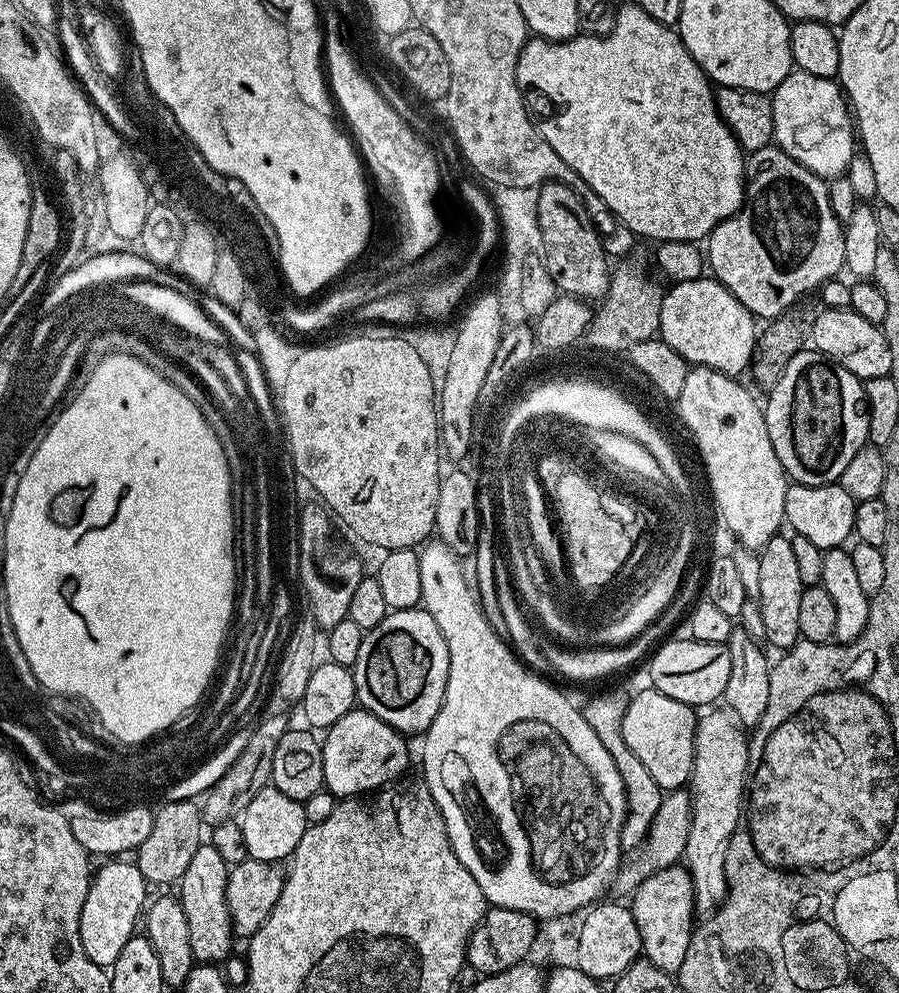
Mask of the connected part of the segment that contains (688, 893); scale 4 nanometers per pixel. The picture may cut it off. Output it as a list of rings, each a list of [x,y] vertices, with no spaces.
[[[675,866],[658,870],[646,878],[631,897],[630,907],[634,922],[638,922],[643,959],[649,960],[663,972],[679,973],[694,931],[692,916],[697,915],[694,882],[687,867]]]

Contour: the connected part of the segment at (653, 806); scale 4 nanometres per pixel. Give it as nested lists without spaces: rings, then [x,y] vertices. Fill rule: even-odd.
[[[604,692],[601,696],[596,696],[588,705],[583,705],[582,711],[586,722],[594,726],[594,734],[602,738],[602,746],[610,750],[610,758],[614,758],[614,766],[618,766],[618,774],[622,774],[622,782],[626,790],[628,799],[628,813],[622,826],[620,843],[625,849],[636,850],[640,848],[648,836],[651,823],[654,822],[654,816],[658,813],[659,804],[662,799],[662,789],[654,778],[650,778],[646,766],[642,766],[642,761],[626,746],[626,738],[622,738],[622,718],[628,709],[629,697],[623,696],[620,692]]]

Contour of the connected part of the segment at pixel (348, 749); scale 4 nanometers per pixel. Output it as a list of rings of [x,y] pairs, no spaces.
[[[359,706],[352,709],[334,726],[327,729],[322,740],[322,766],[324,767],[324,788],[332,791],[336,798],[360,798],[365,794],[375,793],[393,782],[399,781],[400,776],[408,768],[408,744],[405,733],[390,727],[382,718],[378,718],[374,713],[369,712]]]

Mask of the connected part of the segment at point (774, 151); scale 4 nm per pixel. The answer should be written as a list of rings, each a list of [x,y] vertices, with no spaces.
[[[779,146],[747,153],[744,166],[744,203],[706,238],[706,264],[711,275],[753,317],[767,322],[805,299],[807,292],[823,289],[827,280],[839,277],[844,265],[845,225],[830,206],[828,184],[809,168],[803,168]]]

